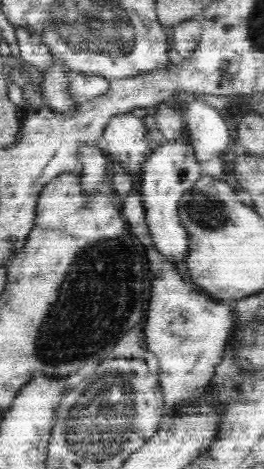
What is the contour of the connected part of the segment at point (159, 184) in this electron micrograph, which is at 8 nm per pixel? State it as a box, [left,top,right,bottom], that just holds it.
[141,144,201,270]

